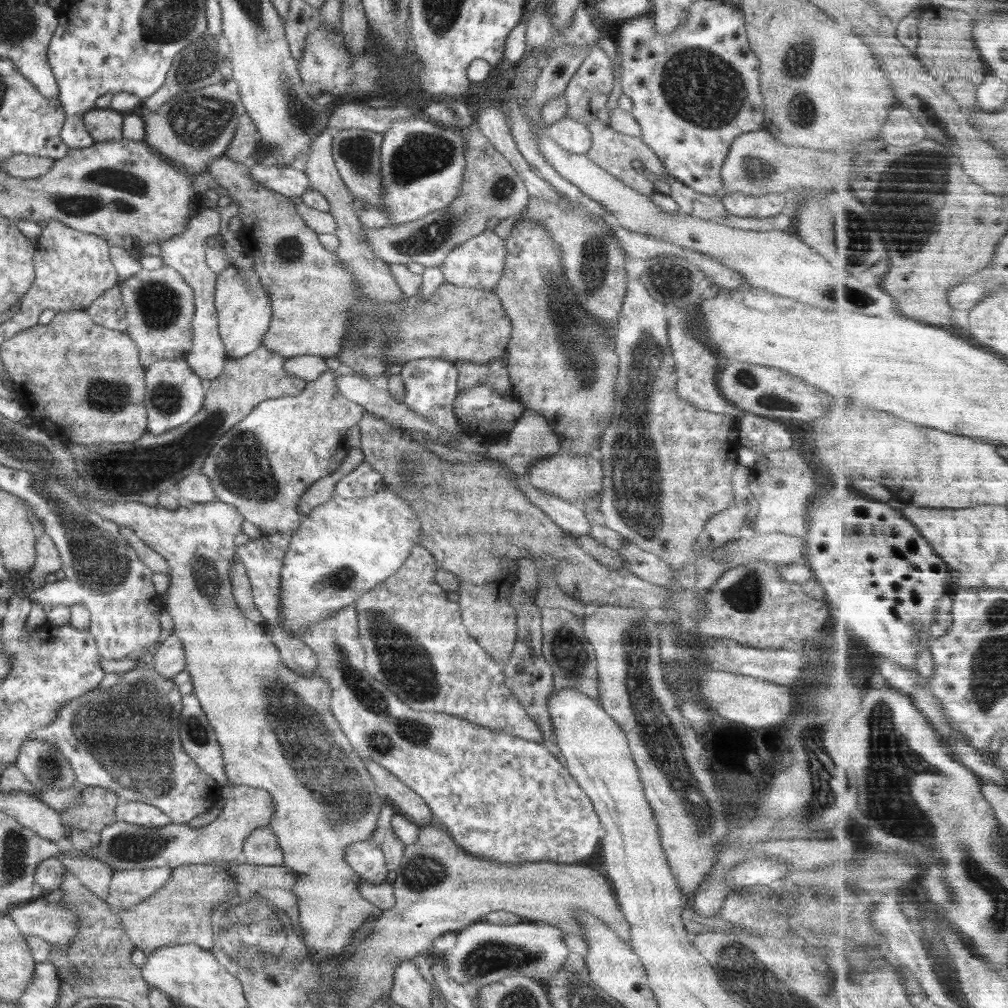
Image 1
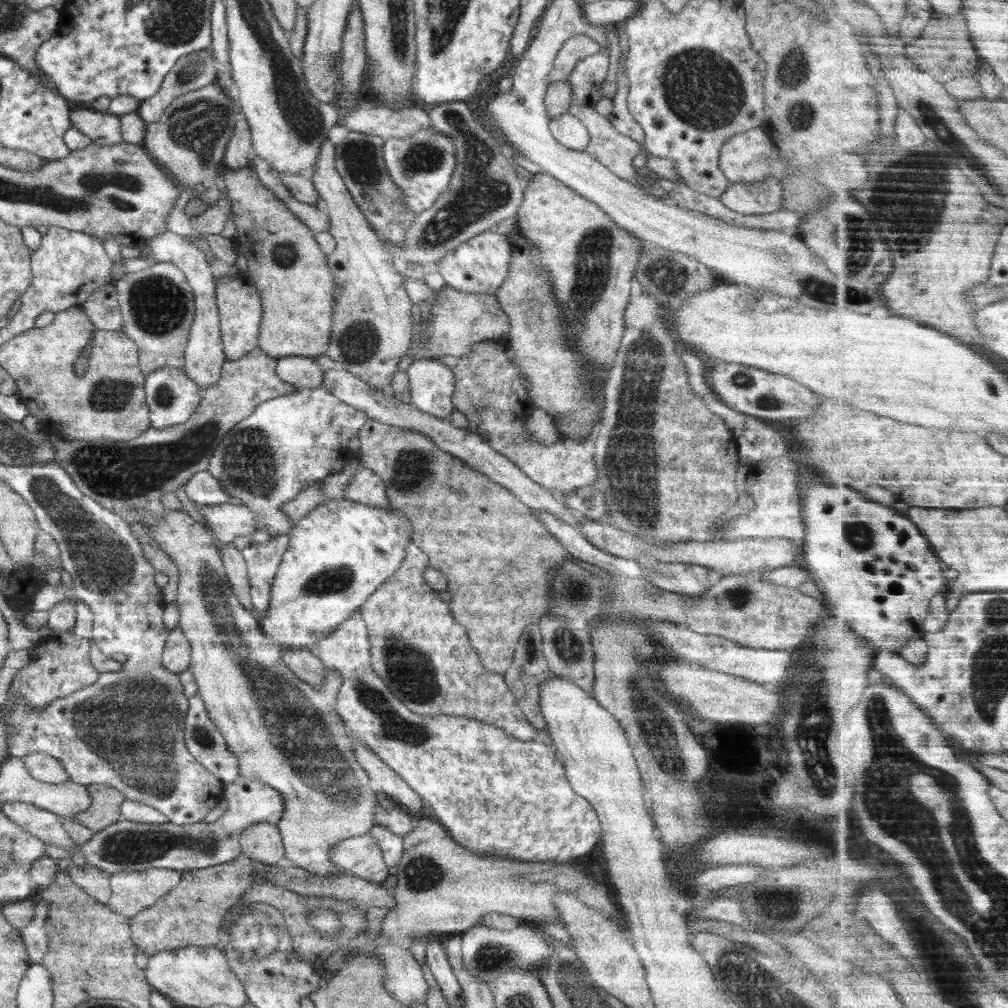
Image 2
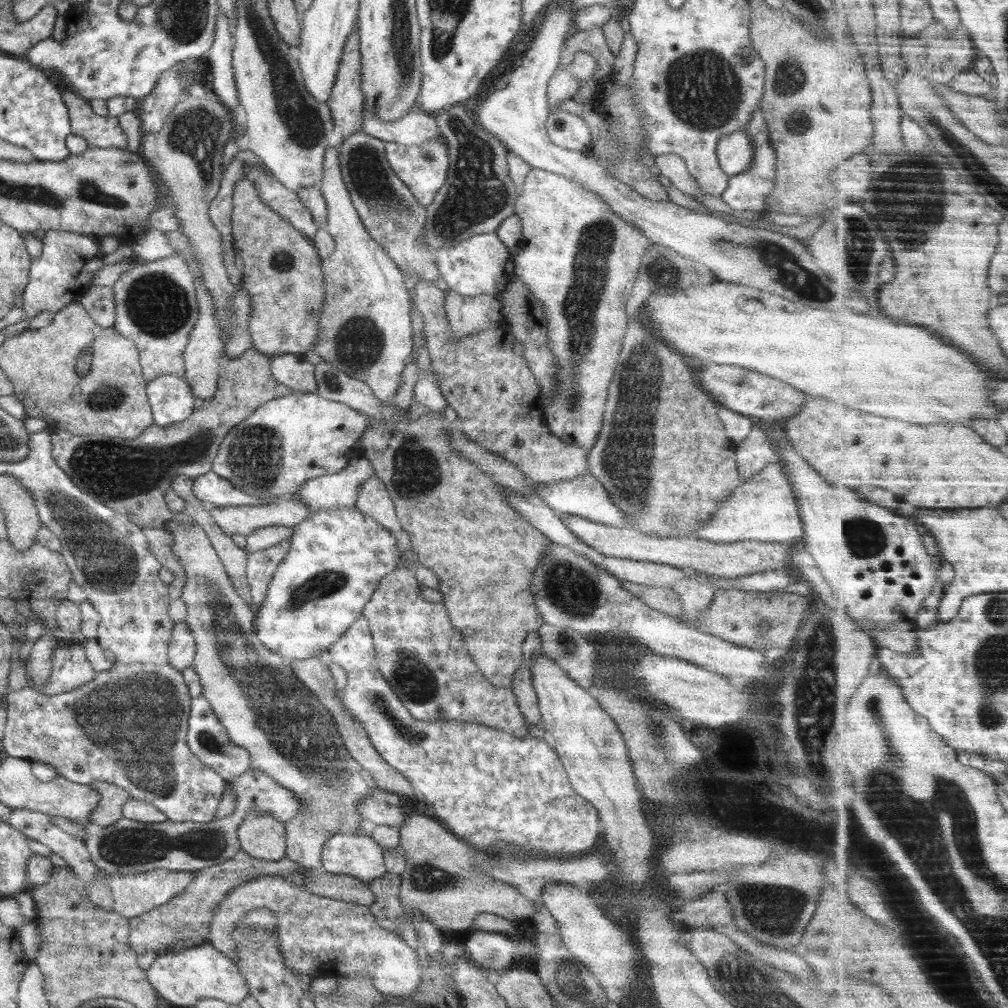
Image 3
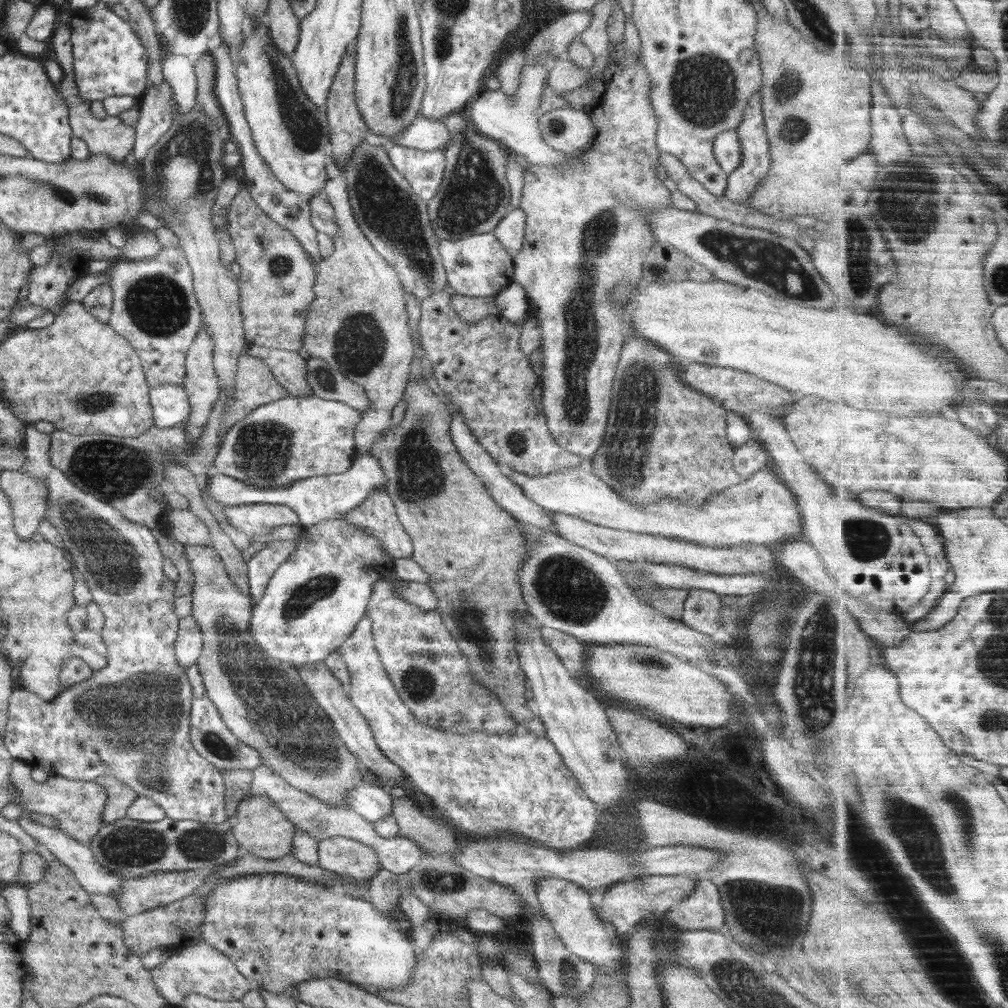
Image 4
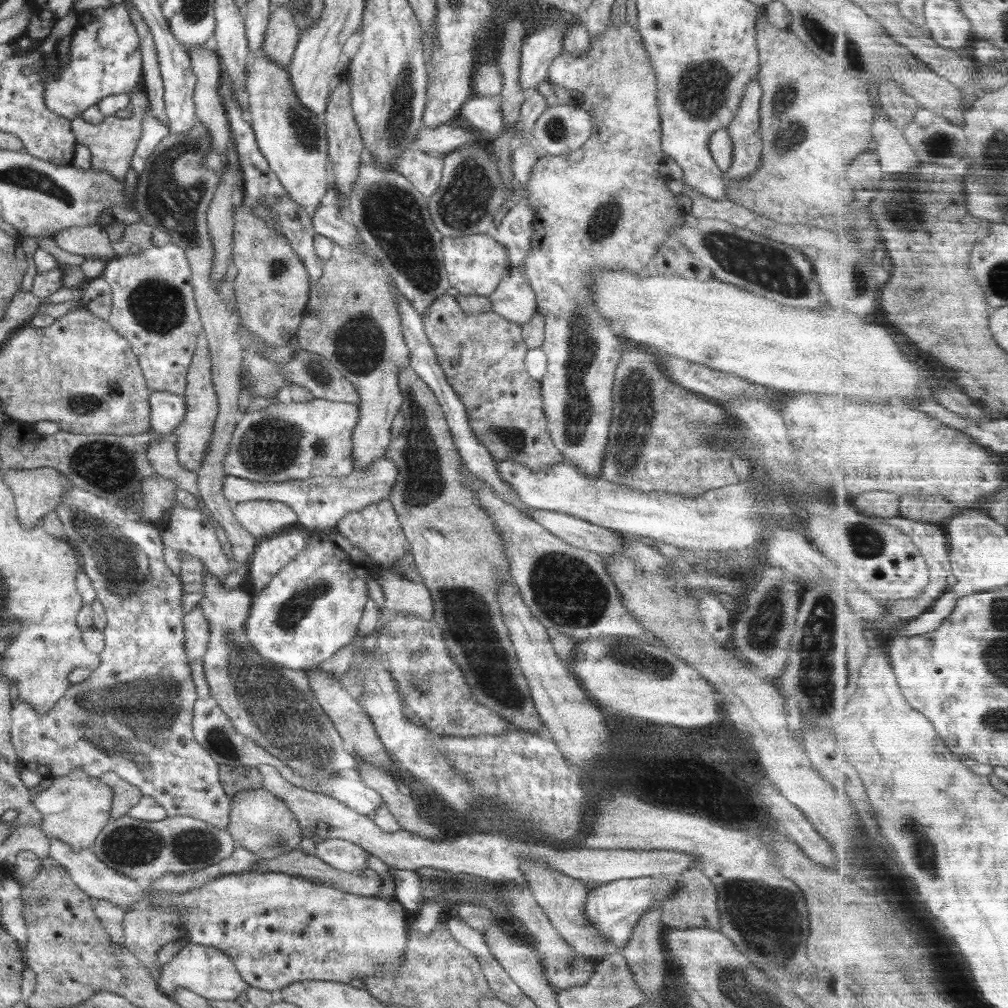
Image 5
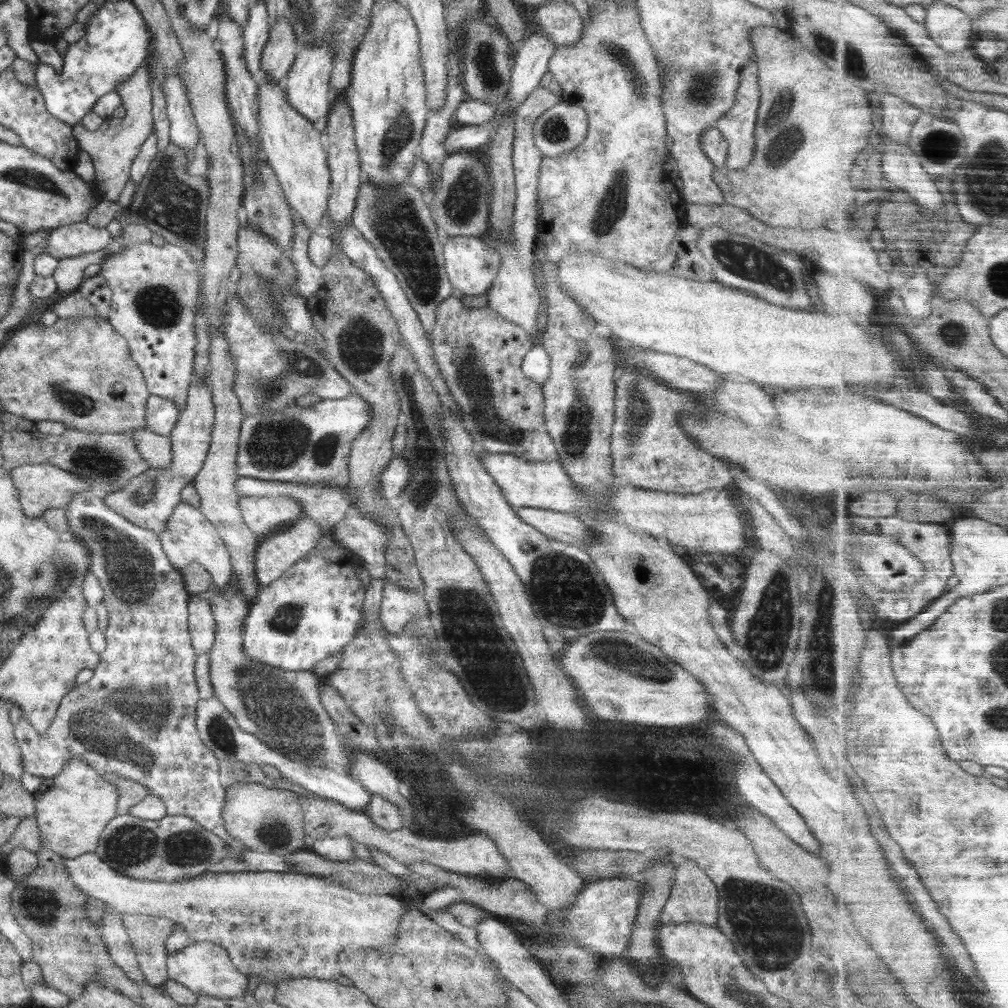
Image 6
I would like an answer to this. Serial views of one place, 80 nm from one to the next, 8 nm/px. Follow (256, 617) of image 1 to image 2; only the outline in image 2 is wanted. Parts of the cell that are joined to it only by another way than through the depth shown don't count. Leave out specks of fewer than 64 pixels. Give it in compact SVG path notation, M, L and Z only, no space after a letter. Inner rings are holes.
M233 543L222 545L219 548L221 561L225 566L225 576L228 577L229 584L238 598L238 602L252 614L258 617L256 608L253 606L250 598L250 584L247 574L247 564L239 548Z

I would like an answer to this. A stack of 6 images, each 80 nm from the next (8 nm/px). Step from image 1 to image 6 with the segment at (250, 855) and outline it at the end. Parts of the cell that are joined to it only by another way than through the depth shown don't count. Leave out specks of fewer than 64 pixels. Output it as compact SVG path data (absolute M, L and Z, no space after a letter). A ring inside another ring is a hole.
M243 777L225 788L222 818L228 834L242 842L248 850L288 856L305 846L303 808L293 791L270 789L264 784L248 782Z

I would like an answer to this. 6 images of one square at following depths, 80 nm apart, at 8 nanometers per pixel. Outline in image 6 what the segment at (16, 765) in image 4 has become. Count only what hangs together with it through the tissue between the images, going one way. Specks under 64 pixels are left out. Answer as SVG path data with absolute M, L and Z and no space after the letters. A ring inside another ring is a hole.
M76 757L65 762L53 782L35 801L41 846L72 859L95 853L102 831L117 815L118 787L99 775L85 760Z

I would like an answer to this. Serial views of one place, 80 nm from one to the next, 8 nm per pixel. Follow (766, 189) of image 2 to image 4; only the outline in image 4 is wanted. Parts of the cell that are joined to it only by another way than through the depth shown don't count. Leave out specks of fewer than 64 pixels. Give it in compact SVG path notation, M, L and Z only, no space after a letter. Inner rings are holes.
M759 92L750 97L748 108L744 110L744 118L742 118L742 122L735 130L741 144L742 164L727 176L725 196L733 203L747 205L751 192L754 192L756 187L759 188L761 180L768 175L770 166L772 166L772 159L770 159L771 147L765 132L765 123L761 112L761 94Z

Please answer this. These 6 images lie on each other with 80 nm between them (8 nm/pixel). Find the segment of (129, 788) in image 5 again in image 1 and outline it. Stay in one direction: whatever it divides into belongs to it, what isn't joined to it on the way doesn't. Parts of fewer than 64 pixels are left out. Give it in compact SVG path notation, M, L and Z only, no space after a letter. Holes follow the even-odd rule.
M86 787L81 789L81 804L60 812L70 816L65 826L65 844L72 829L99 833L104 827L117 821L115 808L120 801L115 792L102 787Z

